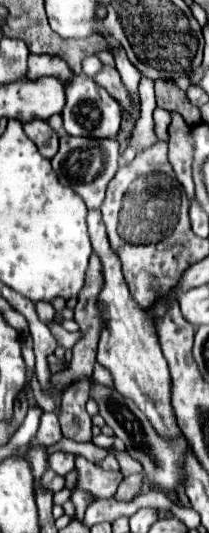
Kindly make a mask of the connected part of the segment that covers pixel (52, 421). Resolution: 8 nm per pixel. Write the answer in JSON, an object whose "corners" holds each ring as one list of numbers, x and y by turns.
{"corners":[[42,413,40,429,38,429,38,433,36,433,34,439,42,439,42,443,46,443,46,447,56,445,62,439,60,421,58,421,56,413]]}

